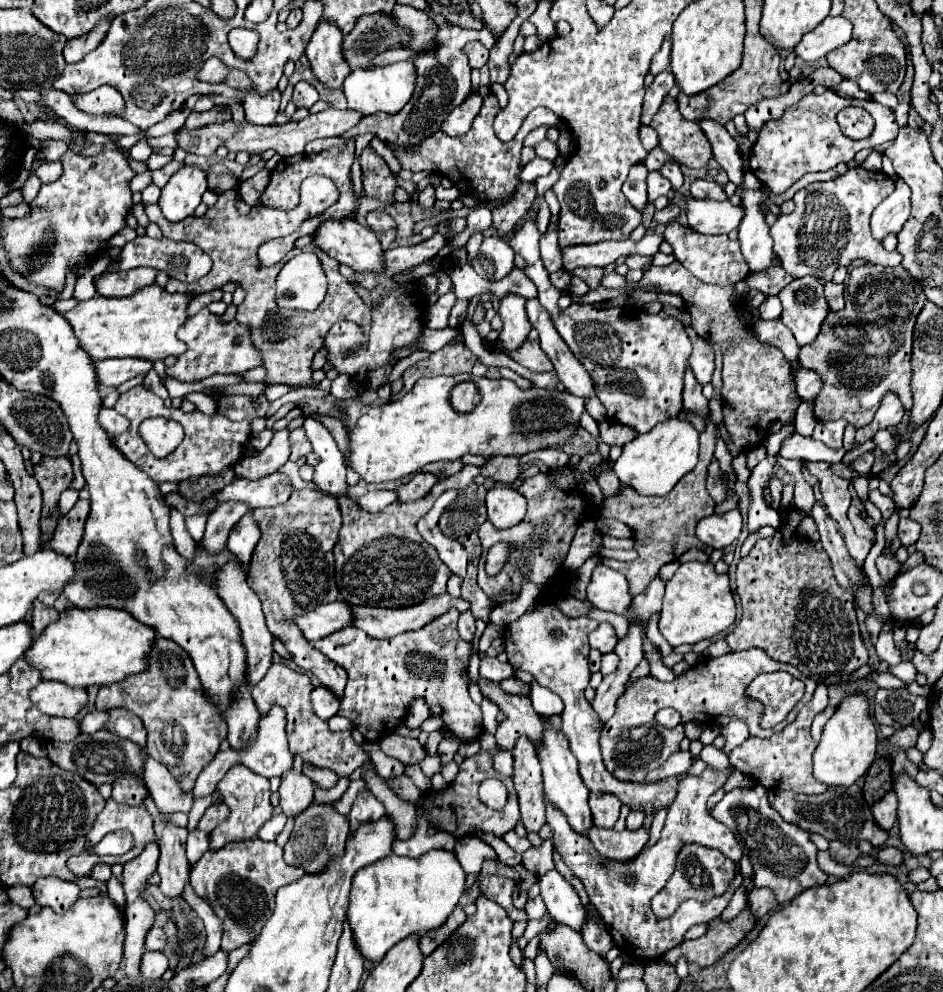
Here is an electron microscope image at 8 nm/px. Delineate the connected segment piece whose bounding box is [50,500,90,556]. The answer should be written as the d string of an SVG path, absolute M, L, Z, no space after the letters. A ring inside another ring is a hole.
M78 500L74 508L68 514L64 514L62 520L58 520L50 548L66 556L74 556L84 536L84 522L88 518L88 512L90 512L90 500Z

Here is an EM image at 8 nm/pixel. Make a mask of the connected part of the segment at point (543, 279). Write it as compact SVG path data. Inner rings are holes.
M526 220L510 246L526 260L524 274L536 284L540 304L550 312L562 340L582 362L594 380L600 402L608 410L608 418L626 424L640 434L654 428L658 422L676 418L682 410L682 378L692 354L692 342L686 328L666 312L646 314L638 306L596 308L592 304L570 304L566 310L558 308L560 292L550 284L548 272L542 266L538 252L540 232L534 220Z

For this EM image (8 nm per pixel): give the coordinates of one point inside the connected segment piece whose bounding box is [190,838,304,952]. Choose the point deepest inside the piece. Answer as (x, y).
(239, 881)

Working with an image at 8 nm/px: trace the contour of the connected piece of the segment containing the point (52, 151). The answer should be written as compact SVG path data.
M48 140L42 144L42 154L48 162L58 162L62 160L64 152L68 150L68 142L62 140Z

